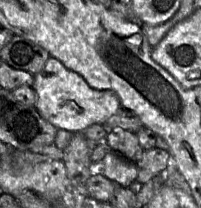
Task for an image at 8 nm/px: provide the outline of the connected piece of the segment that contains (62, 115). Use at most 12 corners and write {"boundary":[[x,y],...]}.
{"boundary":[[58,59],[34,75],[34,108],[83,132],[122,107]]}

